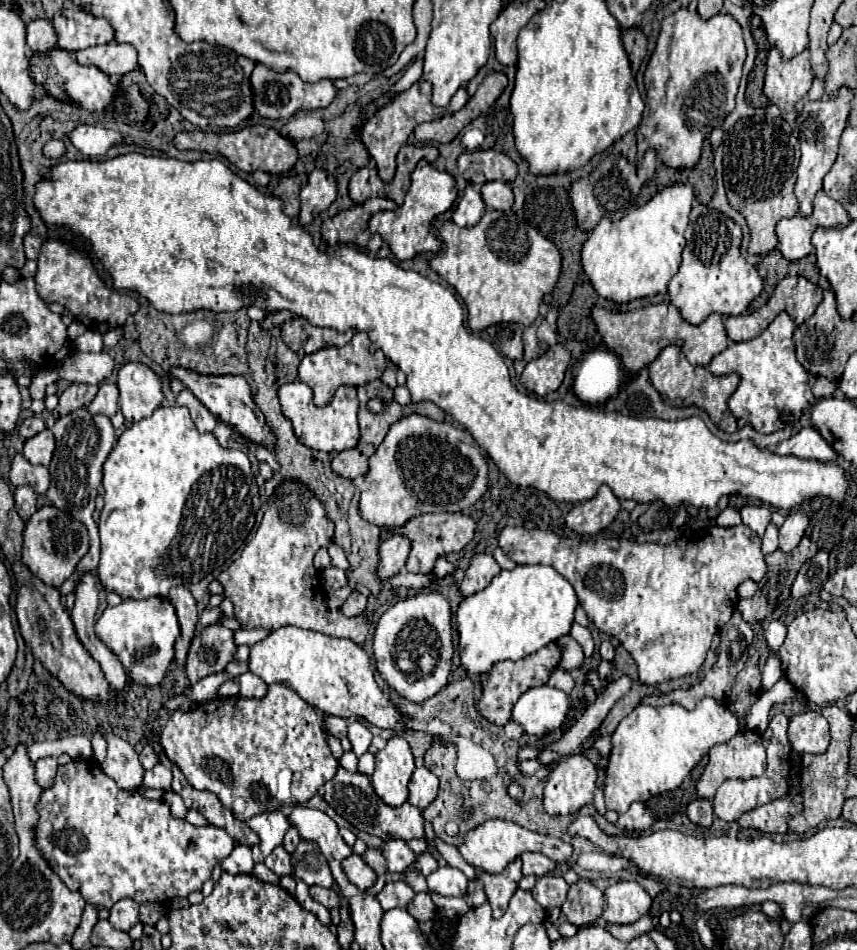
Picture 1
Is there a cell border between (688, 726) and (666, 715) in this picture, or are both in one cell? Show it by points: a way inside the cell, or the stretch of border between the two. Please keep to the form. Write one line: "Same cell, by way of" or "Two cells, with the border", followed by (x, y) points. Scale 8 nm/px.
Same cell, by way of (677, 726)

